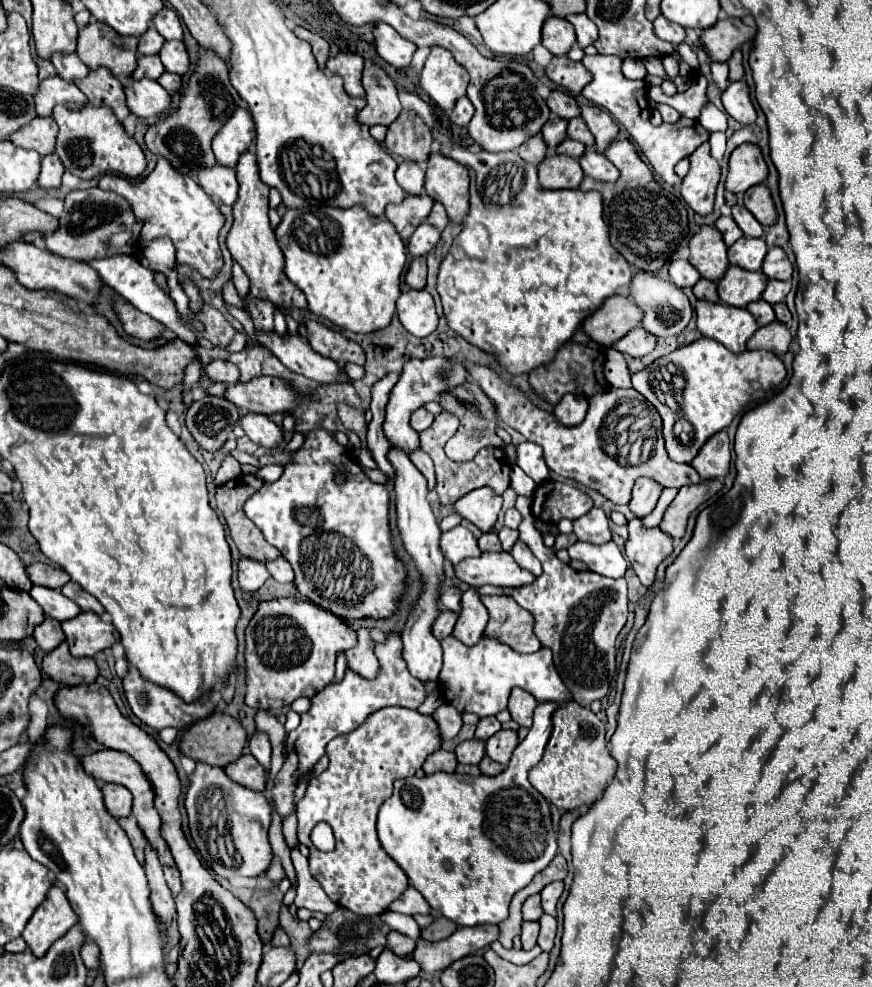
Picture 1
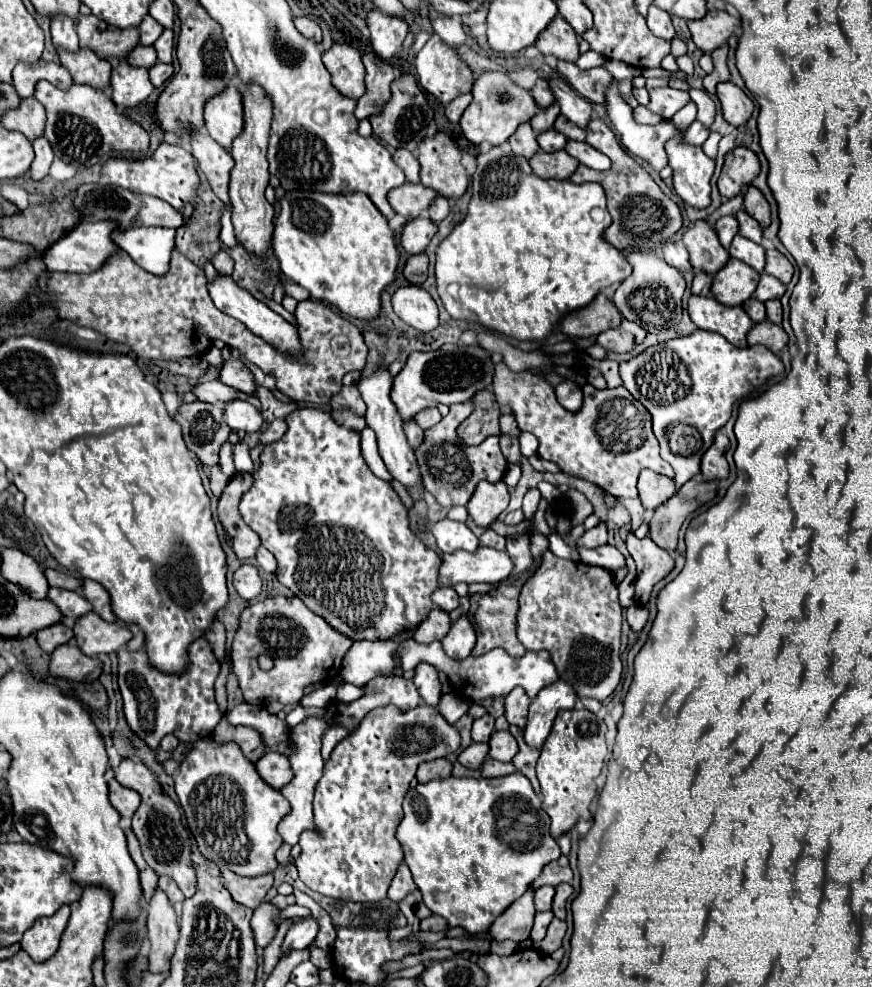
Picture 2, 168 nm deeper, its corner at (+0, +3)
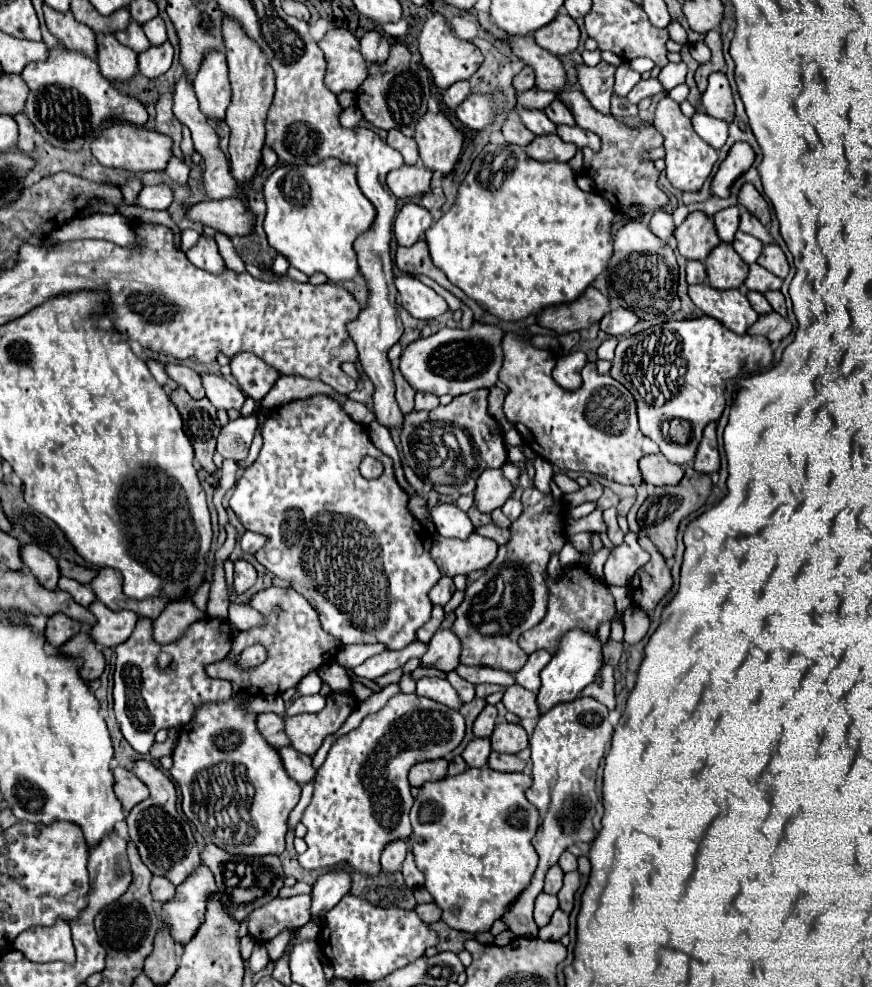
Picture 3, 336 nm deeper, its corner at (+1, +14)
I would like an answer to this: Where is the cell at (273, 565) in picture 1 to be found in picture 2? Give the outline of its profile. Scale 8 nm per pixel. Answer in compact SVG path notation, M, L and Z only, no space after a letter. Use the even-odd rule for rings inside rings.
M265 547L257 549L257 563L267 571L267 573L275 573L277 571L277 559L273 557L271 551L267 551Z

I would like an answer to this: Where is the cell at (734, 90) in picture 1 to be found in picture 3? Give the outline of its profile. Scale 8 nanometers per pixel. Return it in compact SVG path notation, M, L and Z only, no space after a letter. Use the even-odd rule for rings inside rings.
M714 72L708 78L708 88L702 94L704 112L712 118L732 122L734 120L734 98L724 72Z

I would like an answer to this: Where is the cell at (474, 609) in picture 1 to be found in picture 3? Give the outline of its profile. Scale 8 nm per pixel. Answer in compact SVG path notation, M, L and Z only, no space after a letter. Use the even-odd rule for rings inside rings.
M438 630L428 642L428 652L422 656L424 668L438 668L442 672L456 670L460 656L460 640L452 630Z

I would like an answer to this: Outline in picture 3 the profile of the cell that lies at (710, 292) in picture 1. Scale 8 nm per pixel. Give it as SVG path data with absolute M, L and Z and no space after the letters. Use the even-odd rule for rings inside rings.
M688 260L688 264L686 264L686 282L688 284L702 284L702 282L706 282L706 270L704 270L702 262Z

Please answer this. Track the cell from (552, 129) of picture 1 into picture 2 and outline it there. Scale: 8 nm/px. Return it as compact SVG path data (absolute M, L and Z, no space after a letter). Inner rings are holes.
M553 105L553 107L547 107L547 109L541 109L533 119L531 119L531 125L535 129L535 133L541 133L541 131L549 131L555 123L555 119L561 115L559 111L559 105Z

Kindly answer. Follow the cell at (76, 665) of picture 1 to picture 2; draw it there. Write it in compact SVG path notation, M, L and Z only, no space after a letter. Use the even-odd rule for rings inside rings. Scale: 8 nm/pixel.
M61 645L51 653L49 675L67 681L95 681L101 675L101 661L97 657L87 657L77 645Z

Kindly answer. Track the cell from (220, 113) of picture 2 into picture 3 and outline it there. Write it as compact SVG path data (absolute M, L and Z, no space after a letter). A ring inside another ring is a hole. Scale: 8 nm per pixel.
M206 52L192 84L200 102L200 110L206 116L216 116L222 122L230 104L230 82L224 52Z

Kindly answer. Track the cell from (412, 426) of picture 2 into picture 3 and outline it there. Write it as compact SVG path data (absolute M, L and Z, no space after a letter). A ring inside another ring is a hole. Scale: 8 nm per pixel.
M392 366L392 374L394 374L394 386L396 386L396 402L398 402L400 410L402 410L402 414L408 414L408 412L414 410L414 394L416 394L416 390L404 380L398 366Z

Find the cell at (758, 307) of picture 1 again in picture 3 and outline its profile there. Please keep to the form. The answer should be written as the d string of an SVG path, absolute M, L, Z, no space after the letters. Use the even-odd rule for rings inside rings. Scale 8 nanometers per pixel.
M748 292L746 296L748 296L752 308L754 308L758 314L768 314L768 312L772 312L772 306L770 306L768 300L764 298L764 294L760 294L760 292Z

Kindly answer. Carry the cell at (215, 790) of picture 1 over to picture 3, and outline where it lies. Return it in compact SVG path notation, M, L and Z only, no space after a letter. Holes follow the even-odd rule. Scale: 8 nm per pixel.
M238 692L228 700L196 708L192 720L180 728L180 738L172 754L174 764L170 768L170 776L182 790L184 814L206 840L212 840L212 844L226 852L242 856L282 854L286 846L284 838L288 832L288 816L300 800L302 786L286 774L280 752L258 732L258 714L242 708L242 702L248 698L248 694Z

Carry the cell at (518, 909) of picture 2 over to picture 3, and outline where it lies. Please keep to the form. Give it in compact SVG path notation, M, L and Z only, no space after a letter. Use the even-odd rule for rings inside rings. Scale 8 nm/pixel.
M576 698L572 702L560 702L538 718L534 732L530 734L532 752L532 786L526 790L526 798L538 810L538 832L532 840L540 862L532 884L520 894L502 920L516 936L536 936L538 926L532 918L536 896L542 892L546 868L558 862L562 852L578 842L590 844L596 838L592 816L596 814L596 770L604 756L604 746L612 738L612 724L608 722L608 708L596 698Z

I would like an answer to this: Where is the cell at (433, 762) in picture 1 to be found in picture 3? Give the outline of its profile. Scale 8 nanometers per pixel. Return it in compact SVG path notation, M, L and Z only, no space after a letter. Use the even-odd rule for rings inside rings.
M444 758L430 760L430 762L424 762L424 764L416 764L410 770L410 784L414 788L420 788L424 782L442 780L446 776L446 770L448 770L448 762Z

